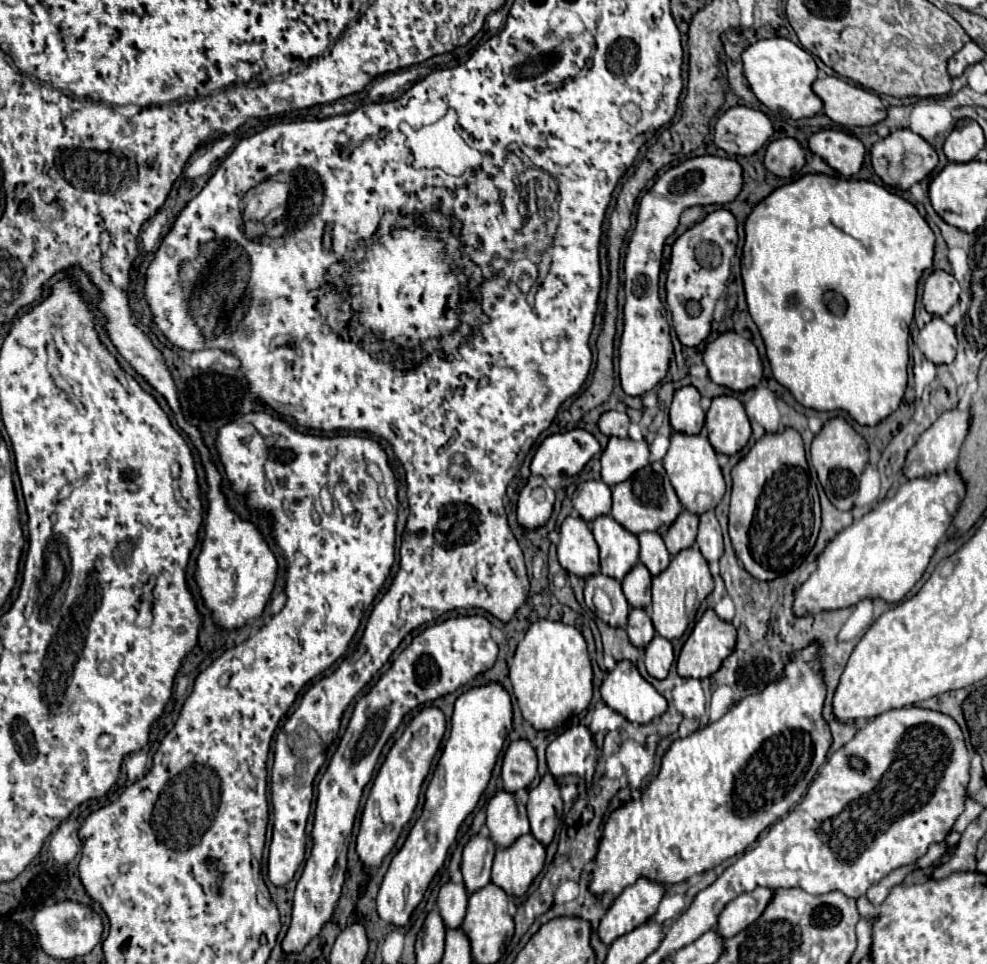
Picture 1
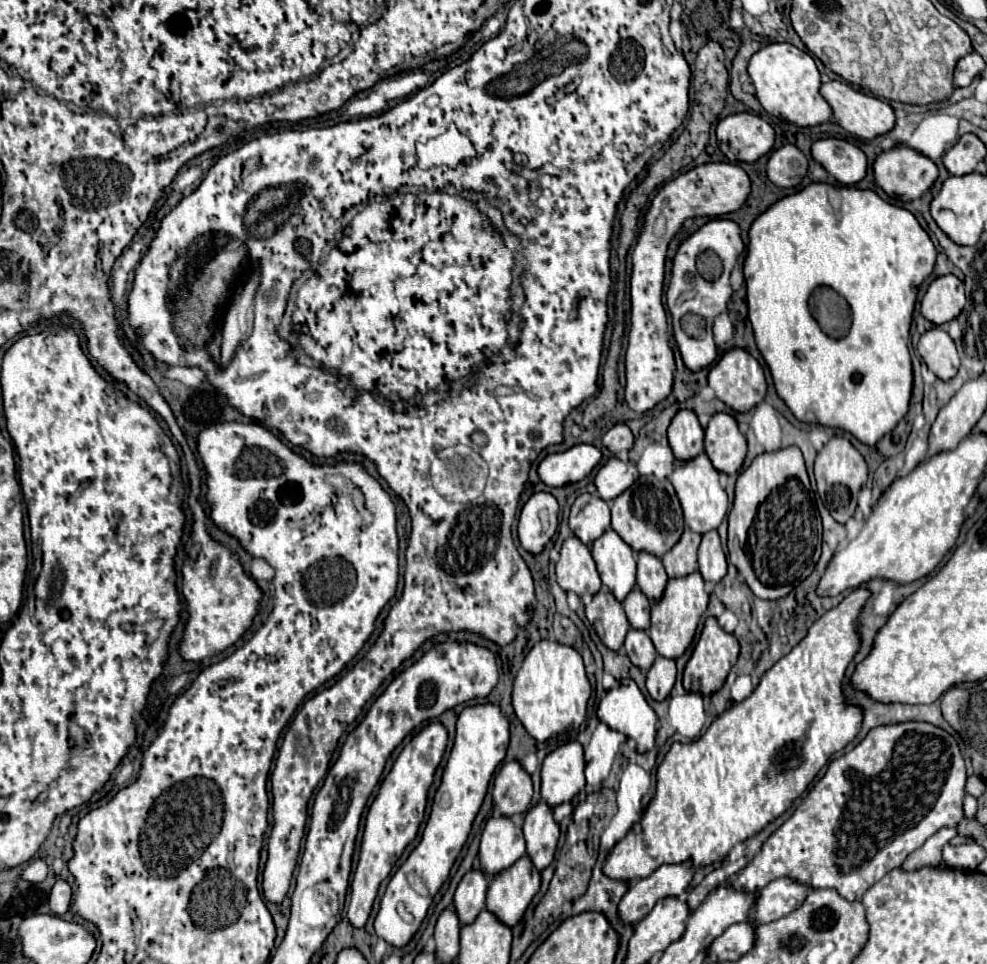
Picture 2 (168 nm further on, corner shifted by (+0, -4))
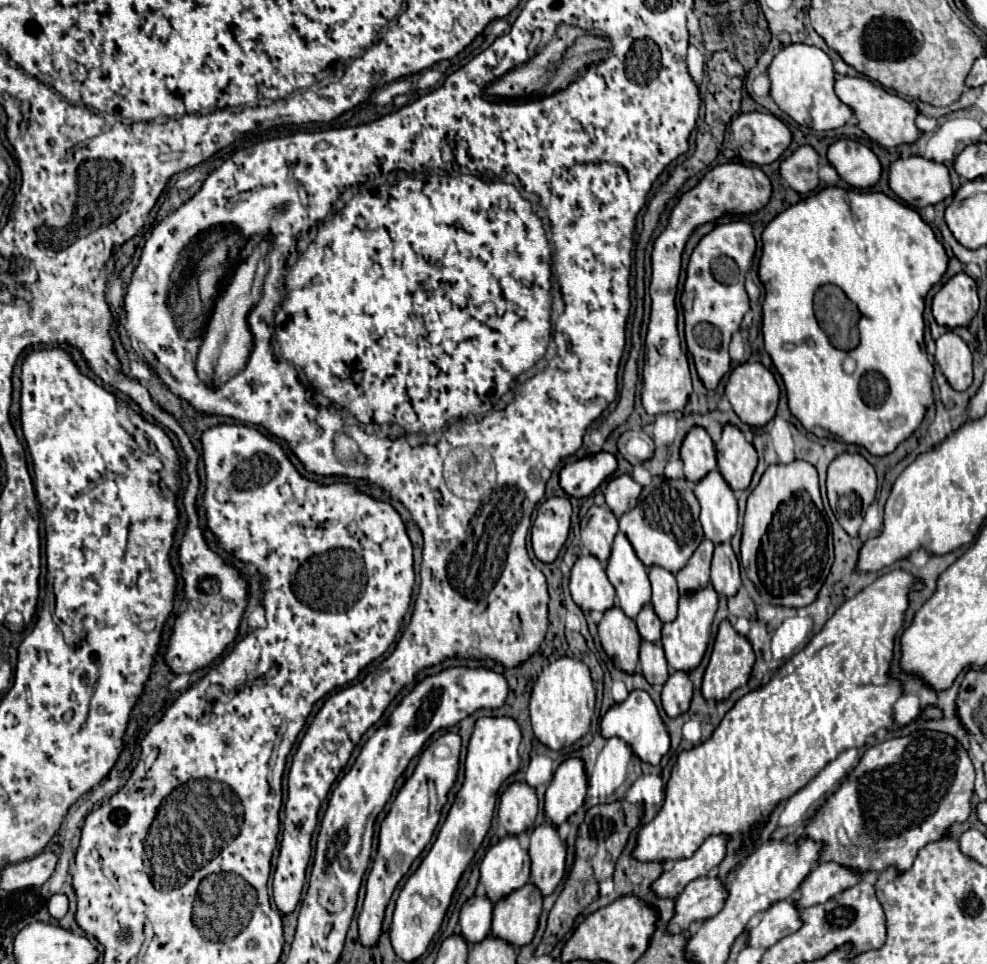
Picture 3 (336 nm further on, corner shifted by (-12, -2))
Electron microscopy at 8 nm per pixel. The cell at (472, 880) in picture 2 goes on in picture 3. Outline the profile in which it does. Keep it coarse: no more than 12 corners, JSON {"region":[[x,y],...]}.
{"region":[[484,889],[462,905],[460,933],[482,941],[492,925],[492,901]]}

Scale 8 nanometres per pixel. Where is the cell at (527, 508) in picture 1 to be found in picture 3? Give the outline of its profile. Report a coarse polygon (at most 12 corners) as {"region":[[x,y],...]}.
{"region":[[568,497],[538,507],[532,549],[552,563],[568,539]]}

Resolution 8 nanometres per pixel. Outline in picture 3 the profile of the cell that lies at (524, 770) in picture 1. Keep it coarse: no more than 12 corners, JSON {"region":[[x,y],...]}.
{"region":[[514,781],[500,797],[498,817],[508,833],[532,827],[536,791]]}

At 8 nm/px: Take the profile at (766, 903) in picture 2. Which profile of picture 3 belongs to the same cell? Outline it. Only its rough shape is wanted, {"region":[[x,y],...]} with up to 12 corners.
{"region":[[818,863],[800,883],[800,909],[824,903],[862,875]]}

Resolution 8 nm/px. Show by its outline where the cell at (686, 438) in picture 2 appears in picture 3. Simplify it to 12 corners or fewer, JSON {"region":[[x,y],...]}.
{"region":[[694,425],[680,457],[688,481],[716,469],[716,449],[708,431]]}

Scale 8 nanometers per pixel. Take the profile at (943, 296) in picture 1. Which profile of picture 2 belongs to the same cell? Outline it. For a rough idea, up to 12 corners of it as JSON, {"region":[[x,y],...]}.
{"region":[[956,275],[930,283],[922,315],[934,325],[956,319],[964,283]]}

